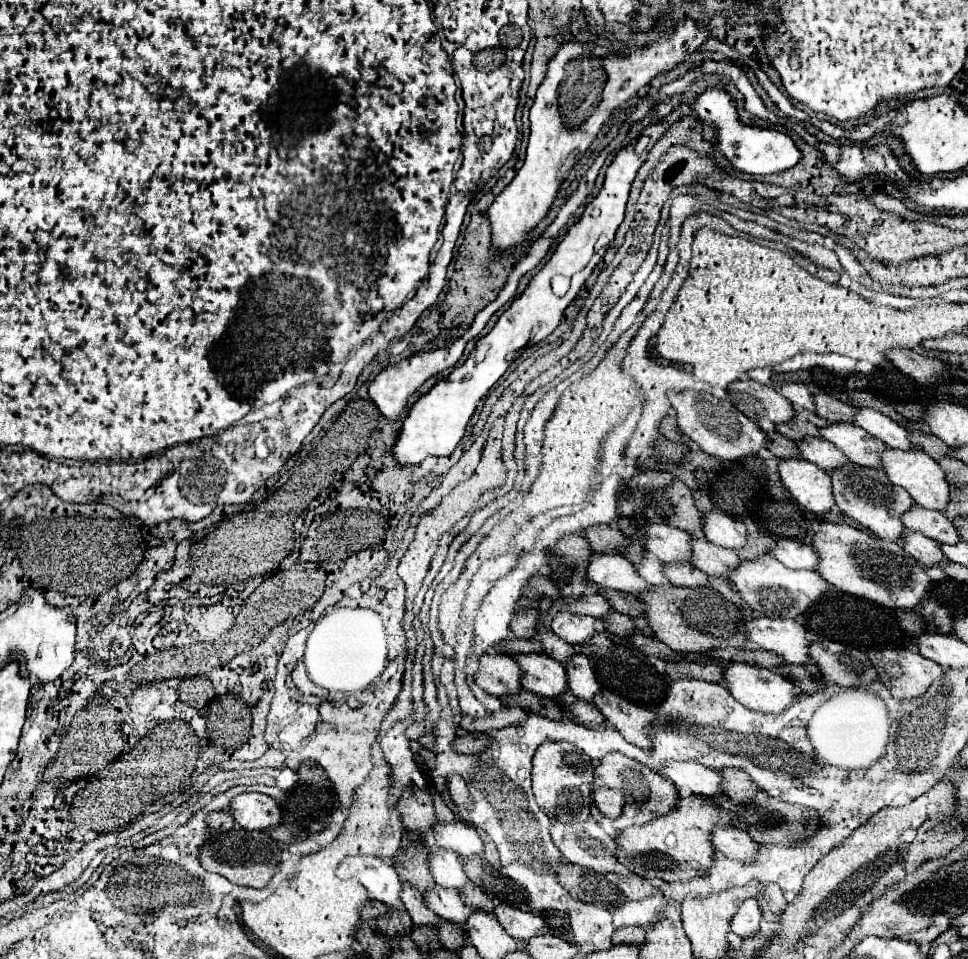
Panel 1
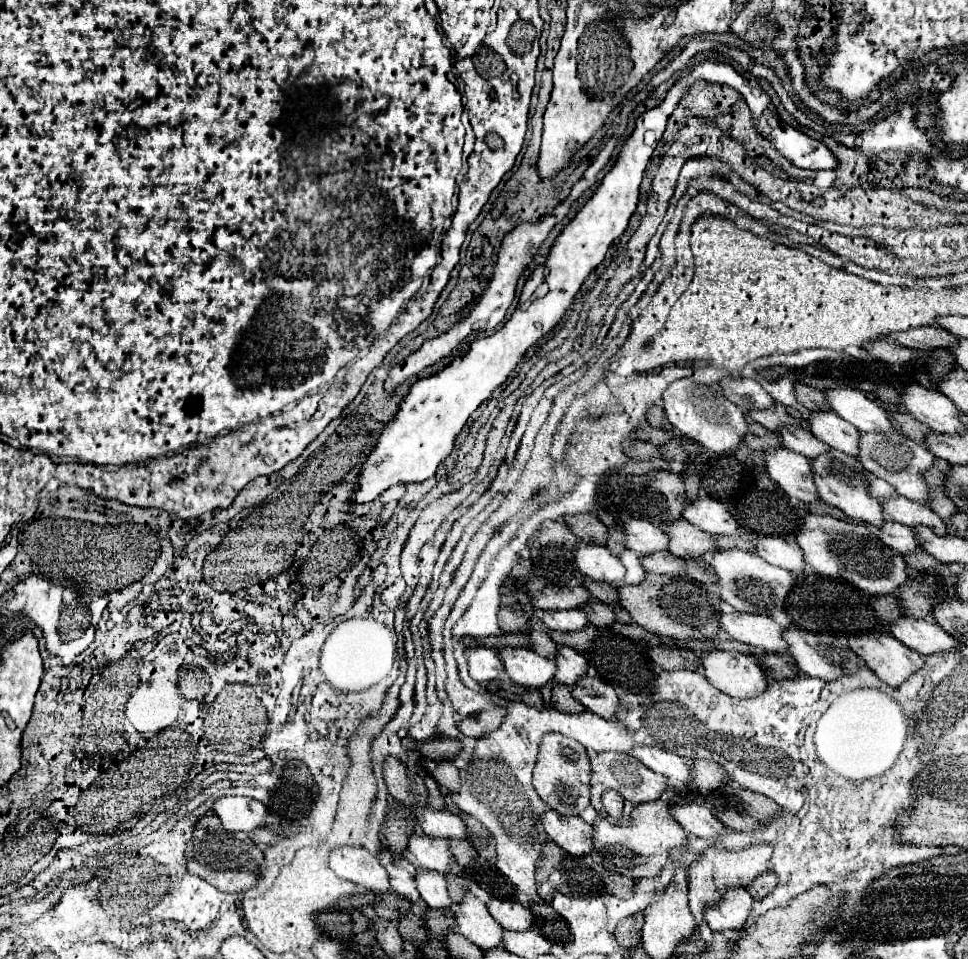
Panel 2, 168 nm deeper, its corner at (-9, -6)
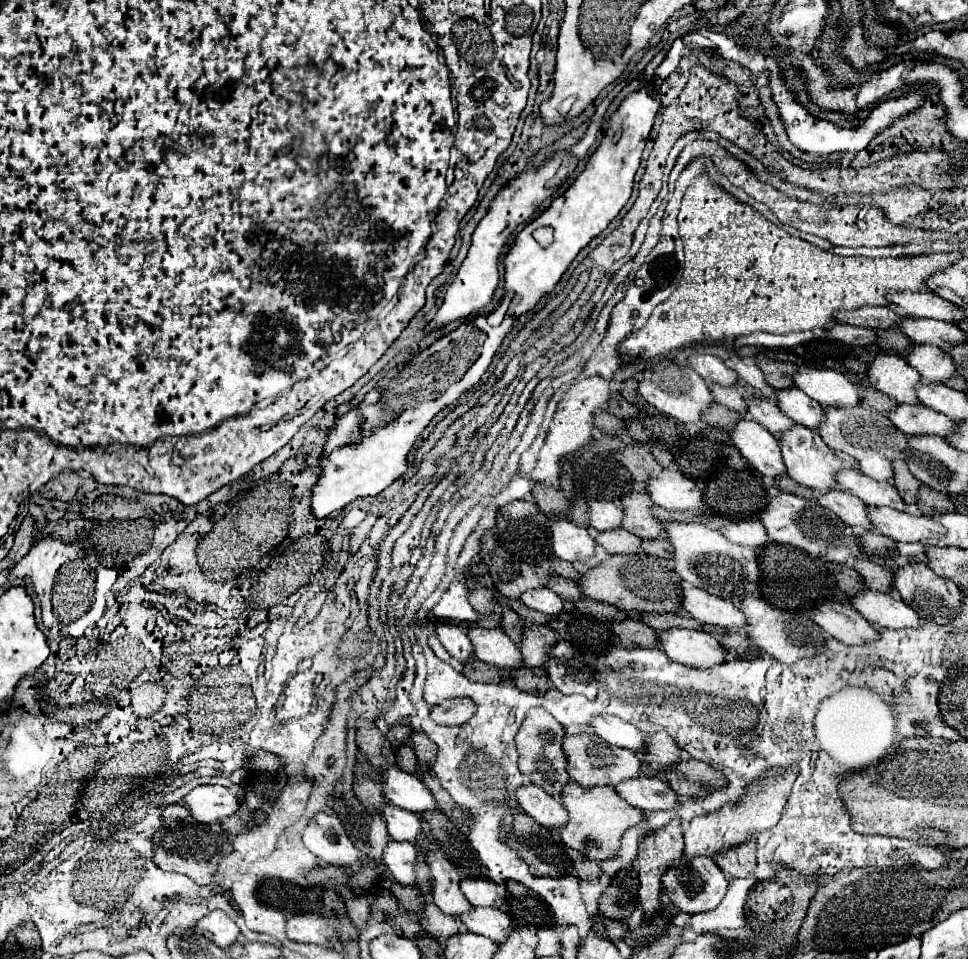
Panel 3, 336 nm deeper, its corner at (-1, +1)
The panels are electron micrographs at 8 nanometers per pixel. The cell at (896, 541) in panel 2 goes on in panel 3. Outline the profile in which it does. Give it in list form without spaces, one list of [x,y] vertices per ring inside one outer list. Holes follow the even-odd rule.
[[[829,490],[825,494],[815,494],[815,502],[827,510],[831,510],[837,518],[841,518],[847,526],[857,526],[865,530],[873,530],[867,524],[867,506],[849,492],[843,490]]]

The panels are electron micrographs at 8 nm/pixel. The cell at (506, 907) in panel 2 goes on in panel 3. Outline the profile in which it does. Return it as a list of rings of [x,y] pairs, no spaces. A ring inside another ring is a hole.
[[[461,878],[459,888],[473,906],[491,906],[491,904],[497,904],[497,908],[505,906],[507,890],[503,884],[495,884],[485,878]]]

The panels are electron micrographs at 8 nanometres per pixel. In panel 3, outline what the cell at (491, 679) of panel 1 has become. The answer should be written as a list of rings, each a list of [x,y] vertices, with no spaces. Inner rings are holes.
[[[439,624],[435,628],[435,634],[437,634],[439,642],[449,652],[451,658],[463,662],[463,660],[467,660],[467,658],[473,656],[471,642],[467,640],[467,634],[465,634],[465,630],[461,626],[455,626],[455,624]]]

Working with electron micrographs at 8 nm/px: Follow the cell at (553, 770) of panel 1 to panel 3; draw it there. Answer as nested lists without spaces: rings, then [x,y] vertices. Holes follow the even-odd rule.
[[[531,708],[515,736],[515,744],[517,744],[517,752],[519,752],[519,770],[521,774],[529,776],[529,780],[537,786],[541,786],[545,792],[549,792],[551,796],[559,796],[559,792],[563,790],[563,786],[567,784],[569,776],[567,776],[567,758],[563,756],[563,726],[551,716],[547,714],[543,708]]]

